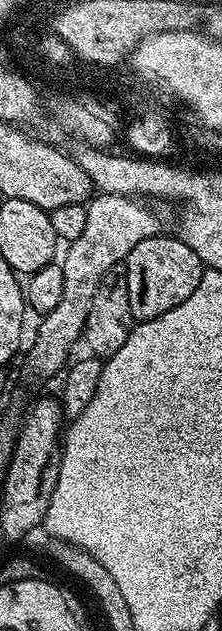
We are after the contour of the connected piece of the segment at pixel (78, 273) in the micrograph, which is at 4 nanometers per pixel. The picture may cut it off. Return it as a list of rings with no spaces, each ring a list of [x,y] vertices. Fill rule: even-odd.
[[[101,193],[95,194],[86,203],[88,222],[84,225],[84,233],[80,233],[76,241],[68,244],[65,248],[66,256],[61,256],[60,259],[64,273],[64,293],[60,297],[60,305],[41,316],[42,324],[34,335],[34,344],[25,348],[27,351],[26,360],[22,363],[22,375],[28,382],[50,379],[67,366],[71,358],[70,346],[83,338],[92,297],[104,275],[112,265],[125,264],[128,253],[140,245],[140,241],[159,234],[158,215],[149,205],[151,206],[149,202],[138,197]]]

